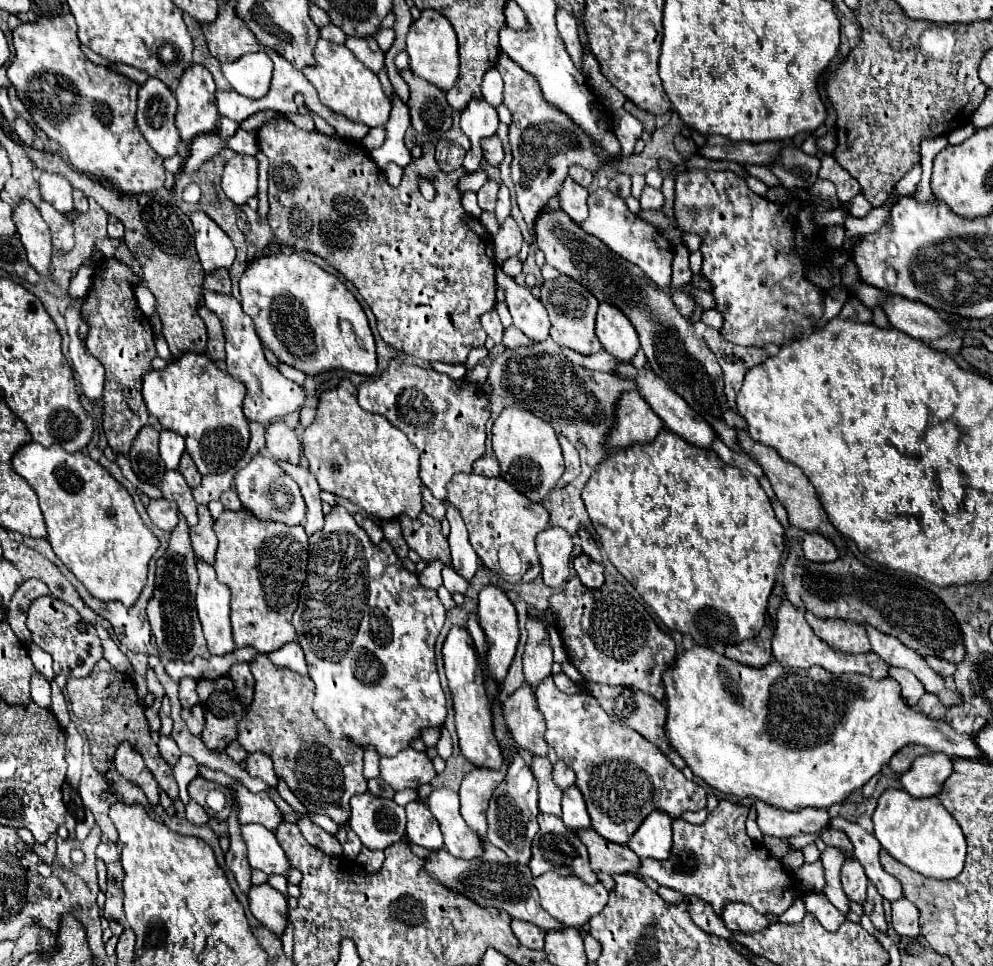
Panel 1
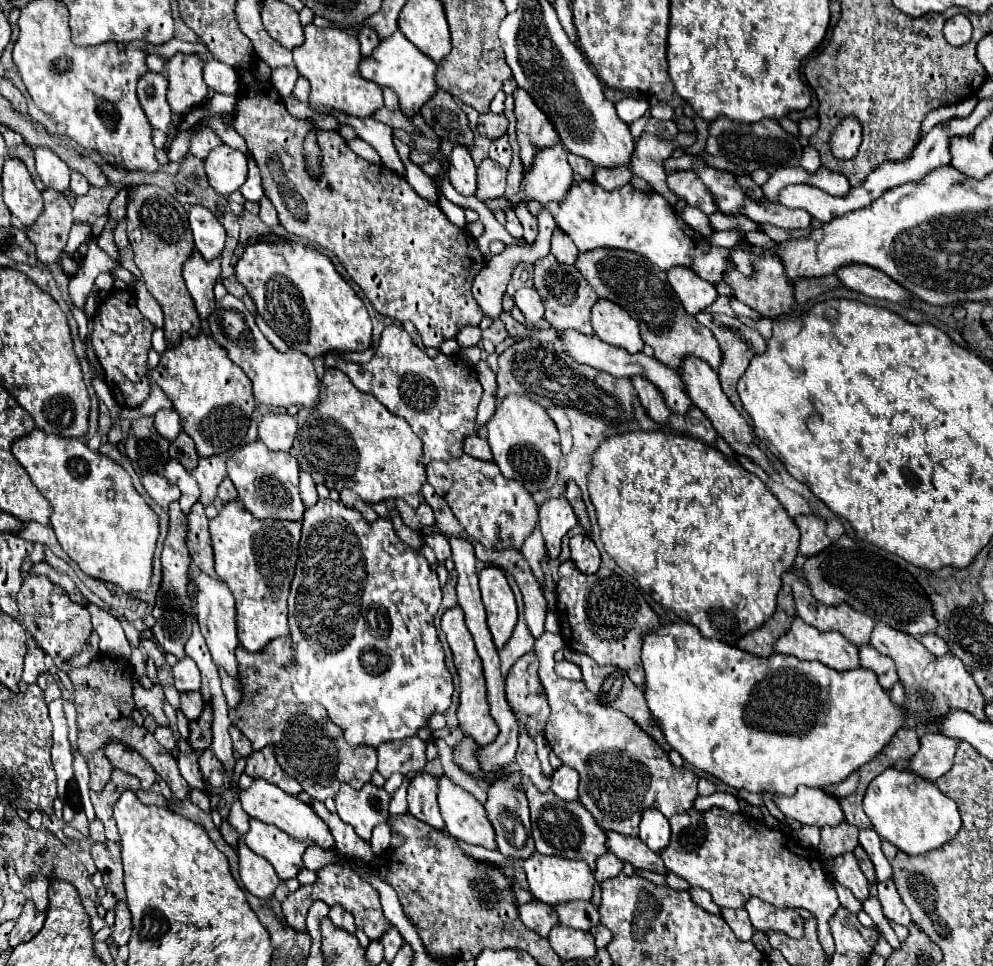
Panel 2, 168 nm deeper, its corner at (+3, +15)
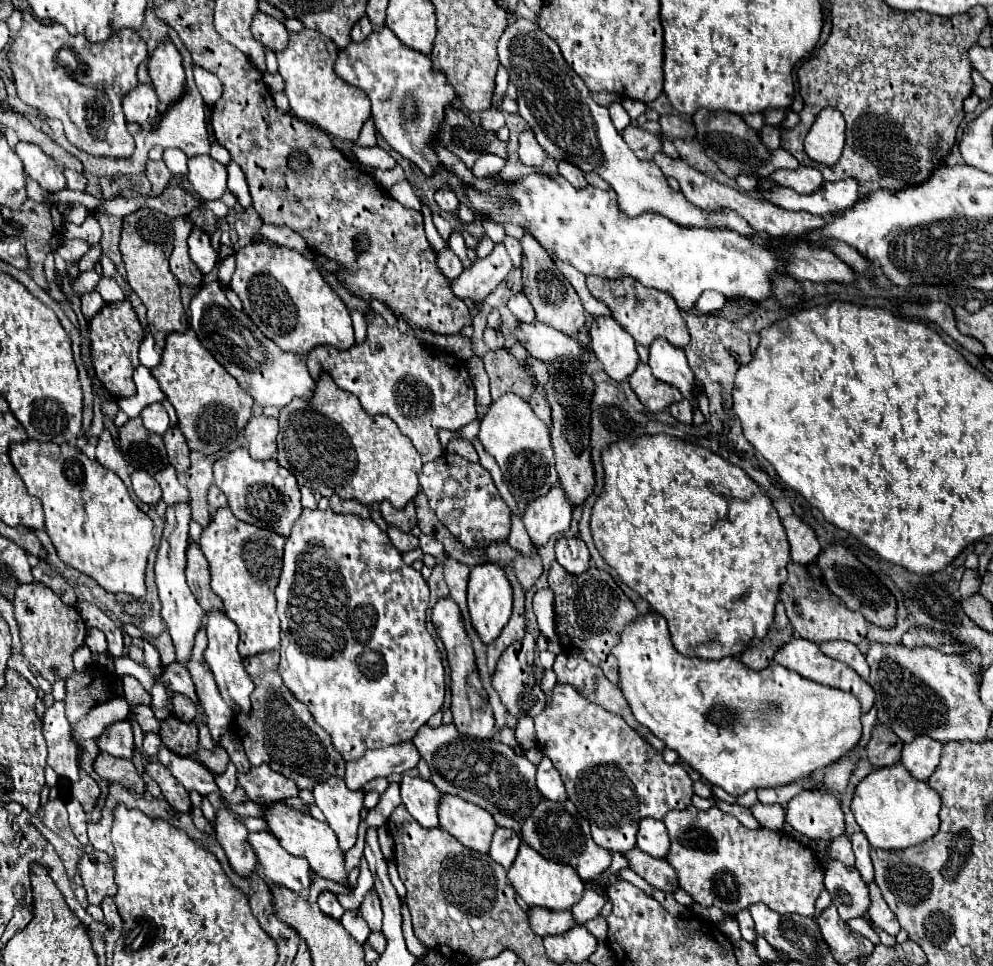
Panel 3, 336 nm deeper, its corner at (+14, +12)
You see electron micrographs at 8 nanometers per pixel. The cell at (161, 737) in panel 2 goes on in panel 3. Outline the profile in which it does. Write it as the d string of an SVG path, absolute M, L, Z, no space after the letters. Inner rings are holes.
M147 733L145 739L143 739L143 753L149 755L149 757L155 757L157 751L159 751L159 747L161 747L161 739L159 739L159 735L155 735L155 733Z

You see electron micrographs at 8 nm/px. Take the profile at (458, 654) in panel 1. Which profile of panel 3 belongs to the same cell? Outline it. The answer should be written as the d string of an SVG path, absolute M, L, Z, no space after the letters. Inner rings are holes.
M451 597L439 599L435 603L435 607L433 607L431 621L435 625L435 631L437 631L439 639L445 645L447 661L449 661L449 667L451 667L451 693L453 693L451 711L453 711L453 723L455 723L457 731L461 735L471 735L471 737L479 737L479 739L493 737L493 733L495 733L493 711L491 711L491 705L487 701L487 693L483 689L483 683L479 679L477 663L475 663L473 647L471 647L471 639L465 633L465 627L463 627L457 603Z

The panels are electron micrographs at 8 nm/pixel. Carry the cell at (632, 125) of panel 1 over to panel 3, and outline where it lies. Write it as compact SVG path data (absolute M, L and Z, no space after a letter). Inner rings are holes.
M615 101L615 103L611 103L611 105L609 105L609 113L611 113L611 121L613 121L613 125L615 125L615 129L617 129L617 131L623 131L623 129L625 129L625 125L629 125L629 123L631 123L631 119L629 119L627 111L621 107L621 103L619 103L619 101Z

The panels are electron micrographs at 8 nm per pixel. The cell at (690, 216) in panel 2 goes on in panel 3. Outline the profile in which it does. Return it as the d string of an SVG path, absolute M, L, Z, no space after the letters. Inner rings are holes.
M627 125L621 135L639 159L653 159L653 155L661 151L661 139L637 125Z

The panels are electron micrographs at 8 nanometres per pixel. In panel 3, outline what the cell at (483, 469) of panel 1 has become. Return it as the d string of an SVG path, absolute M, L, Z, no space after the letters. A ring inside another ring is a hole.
M451 439L447 445L447 453L457 453L457 455L461 455L473 463L479 461L475 447L471 445L471 441L465 441L465 439Z

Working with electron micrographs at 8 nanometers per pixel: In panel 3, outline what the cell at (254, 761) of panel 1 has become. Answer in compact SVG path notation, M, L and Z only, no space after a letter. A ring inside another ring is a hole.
M269 765L251 767L249 773L239 773L237 781L247 791L247 797L255 803L277 803L281 799L299 795L297 785L269 769Z

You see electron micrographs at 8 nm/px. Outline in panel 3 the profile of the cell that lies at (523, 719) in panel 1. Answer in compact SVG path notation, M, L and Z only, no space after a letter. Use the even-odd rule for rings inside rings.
M527 633L523 639L519 639L517 643L511 643L505 649L505 655L501 655L501 659L497 661L497 669L491 677L493 689L499 693L503 705L507 707L507 711L513 717L521 717L521 715L535 717L545 707L545 695L543 695L541 687L537 685L537 679L533 673L533 651L535 651L535 639L533 639L533 635Z

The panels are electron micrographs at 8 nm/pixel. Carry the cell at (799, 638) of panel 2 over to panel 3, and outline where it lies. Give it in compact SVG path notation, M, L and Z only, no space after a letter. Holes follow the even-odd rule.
M793 635L791 641L777 651L777 655L775 655L773 661L779 663L779 665L783 665L783 667L787 667L787 669L791 669L791 671L795 671L795 673L799 673L799 675L803 675L803 677L807 677L807 679L811 679L811 681L817 681L817 683L821 683L821 685L829 685L829 687L835 687L835 689L841 689L841 691L853 691L853 695L855 695L855 697L859 699L859 703L861 703L861 711L863 711L863 713L867 713L867 711L873 707L875 693L873 693L871 685L869 685L865 679L861 679L861 677L859 677L851 667L847 667L845 663L835 661L835 659L831 659L831 657L825 657L825 655L819 651L817 643L813 643L813 641L807 641L807 639L801 639L801 637Z

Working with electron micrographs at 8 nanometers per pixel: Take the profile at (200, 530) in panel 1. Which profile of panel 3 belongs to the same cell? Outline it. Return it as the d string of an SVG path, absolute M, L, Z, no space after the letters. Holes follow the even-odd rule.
M191 543L189 549L187 549L187 585L191 587L197 603L201 605L201 609L205 613L217 609L217 611L223 611L223 603L221 599L211 591L209 587L209 565L207 565L207 559L205 555L201 553L201 549Z

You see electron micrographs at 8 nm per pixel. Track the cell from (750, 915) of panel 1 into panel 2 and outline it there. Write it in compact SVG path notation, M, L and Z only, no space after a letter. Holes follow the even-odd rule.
M748 900L744 904L744 910L750 914L750 922L756 930L780 930L788 932L790 938L802 938L802 918L788 908L776 908L772 904L766 904L762 900Z

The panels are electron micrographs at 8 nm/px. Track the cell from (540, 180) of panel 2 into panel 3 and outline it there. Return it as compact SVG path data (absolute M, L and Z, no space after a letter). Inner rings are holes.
M523 129L519 133L519 157L525 165L541 165L547 159L547 153L537 143L533 131Z

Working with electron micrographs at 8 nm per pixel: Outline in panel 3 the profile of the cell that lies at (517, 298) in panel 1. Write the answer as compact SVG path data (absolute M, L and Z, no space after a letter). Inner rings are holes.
M515 293L515 295L509 299L507 307L511 309L511 313L513 313L519 321L523 321L523 323L533 323L533 321L535 321L535 311L533 311L529 299L527 299L523 293Z

